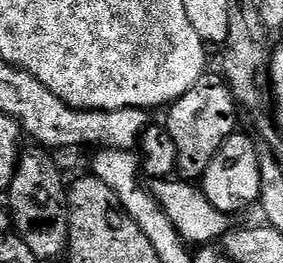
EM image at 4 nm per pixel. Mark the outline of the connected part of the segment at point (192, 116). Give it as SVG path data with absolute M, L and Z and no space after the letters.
M205 73L204 77L186 92L177 102L167 107L166 125L170 132L170 140L174 140L174 149L178 151L176 168L181 179L203 179L206 168L210 168L210 160L218 156L218 148L226 144L231 134L237 133L236 110L238 103L232 90L219 73Z

